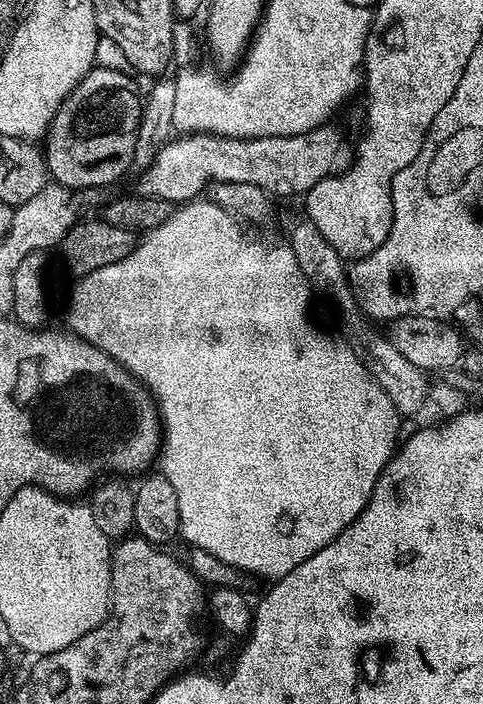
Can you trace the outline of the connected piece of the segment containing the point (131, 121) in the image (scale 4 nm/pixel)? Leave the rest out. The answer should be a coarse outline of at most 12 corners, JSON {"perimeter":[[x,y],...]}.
{"perimeter":[[93,67],[42,144],[49,177],[104,188],[132,168],[142,107]]}

